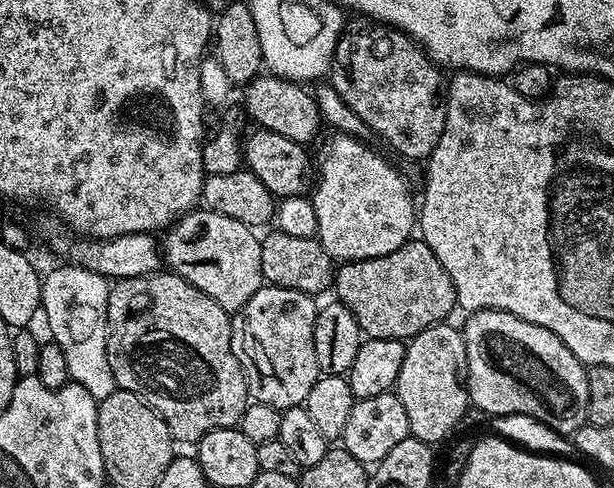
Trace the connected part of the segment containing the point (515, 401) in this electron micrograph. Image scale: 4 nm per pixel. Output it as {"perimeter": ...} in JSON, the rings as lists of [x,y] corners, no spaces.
{"perimeter":[[[486,308],[480,312],[472,312],[461,324],[465,354],[467,355],[467,390],[469,400],[483,412],[491,416],[528,416],[555,432],[574,434],[587,423],[587,407],[589,406],[589,382],[587,368],[553,334],[553,330],[545,330],[545,326],[533,326],[533,322],[525,322],[508,312]]]}

